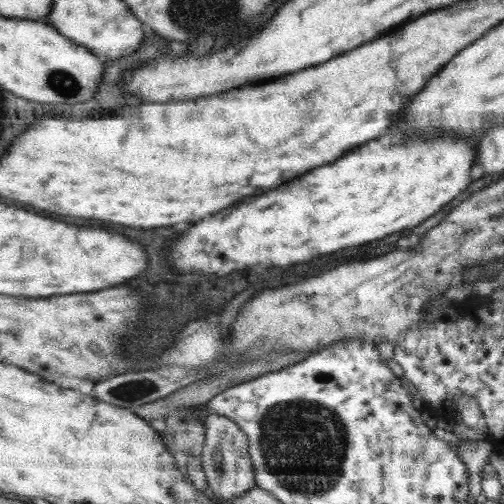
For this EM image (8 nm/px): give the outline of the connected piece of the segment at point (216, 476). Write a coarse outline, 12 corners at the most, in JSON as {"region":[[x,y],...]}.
{"region":[[208,414],[200,459],[217,497],[255,486],[248,437]]}

